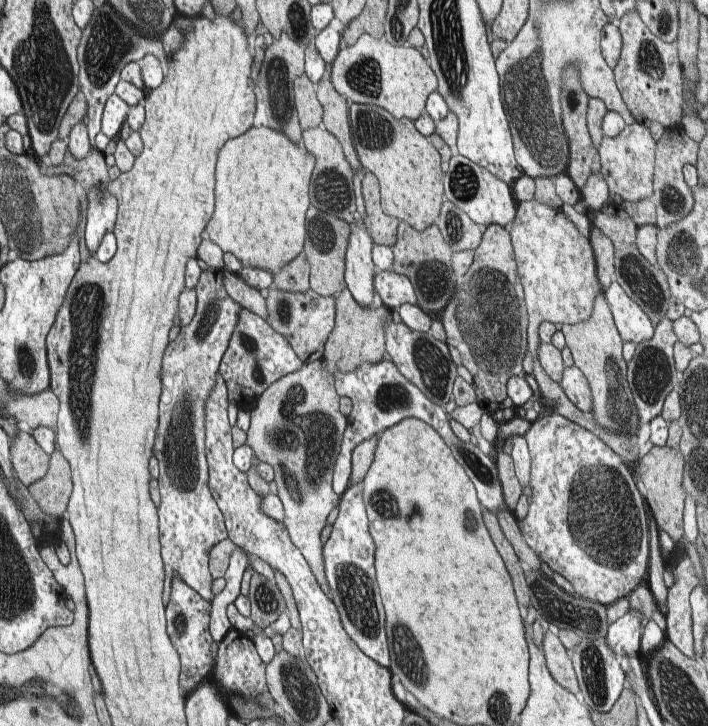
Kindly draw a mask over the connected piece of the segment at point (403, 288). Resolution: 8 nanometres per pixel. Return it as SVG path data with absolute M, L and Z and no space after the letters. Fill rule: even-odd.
M374 270L373 290L382 299L390 312L404 304L417 305L417 297L410 280L391 270ZM376 271L376 272L375 272Z

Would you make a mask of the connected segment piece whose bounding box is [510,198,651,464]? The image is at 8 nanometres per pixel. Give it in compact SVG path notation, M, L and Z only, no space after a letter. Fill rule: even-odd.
M536 201L519 202L517 218L510 225L510 237L513 239L513 252L517 262L517 272L526 296L526 310L528 310L528 356L526 367L528 374L534 375L541 392L542 401L555 403L552 410L567 420L598 433L600 440L604 440L618 456L626 458L627 462L635 464L640 461L651 448L650 443L638 446L638 438L600 429L591 418L590 413L579 410L564 394L562 387L554 382L540 365L538 350L541 346L539 327L544 322L550 322L558 327L562 325L576 325L587 322L593 314L598 294L603 287L597 276L596 256L588 237L580 234L576 226L563 214L562 210L552 207L548 203Z

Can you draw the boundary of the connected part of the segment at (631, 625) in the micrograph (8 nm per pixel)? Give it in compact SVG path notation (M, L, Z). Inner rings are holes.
M630 608L624 617L618 618L610 625L607 644L620 660L639 655L643 618L641 611Z

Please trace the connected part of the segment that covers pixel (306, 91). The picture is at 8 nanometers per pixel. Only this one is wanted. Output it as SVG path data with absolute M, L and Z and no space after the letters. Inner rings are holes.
M307 75L293 80L292 100L302 131L322 125L323 109L317 98L317 86Z

